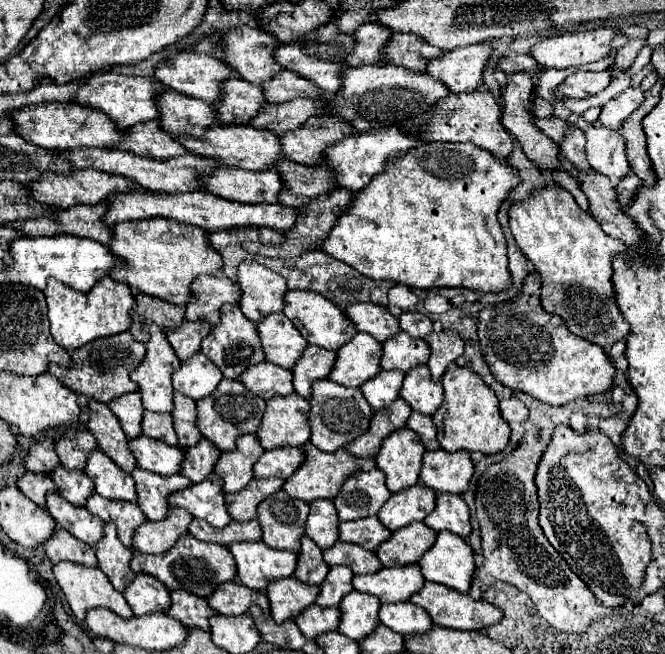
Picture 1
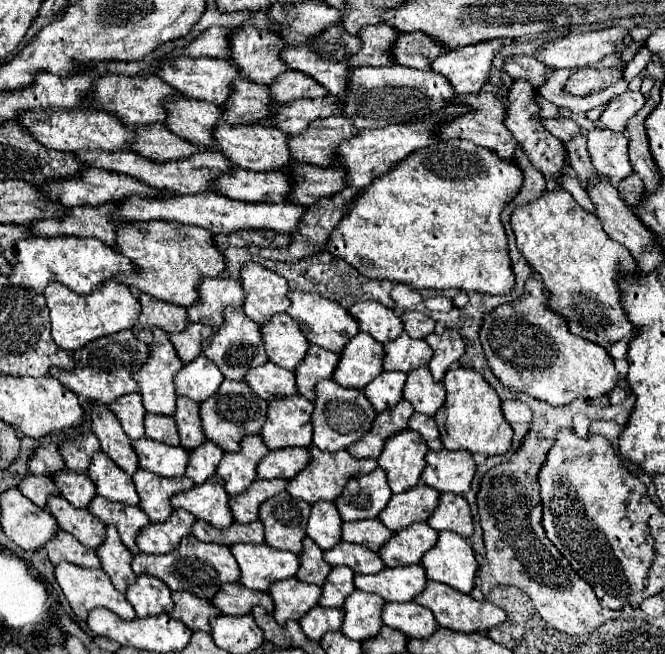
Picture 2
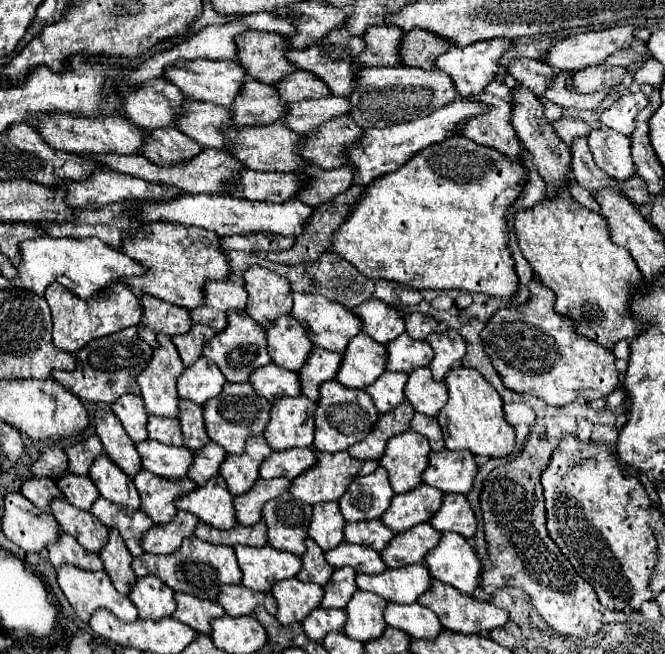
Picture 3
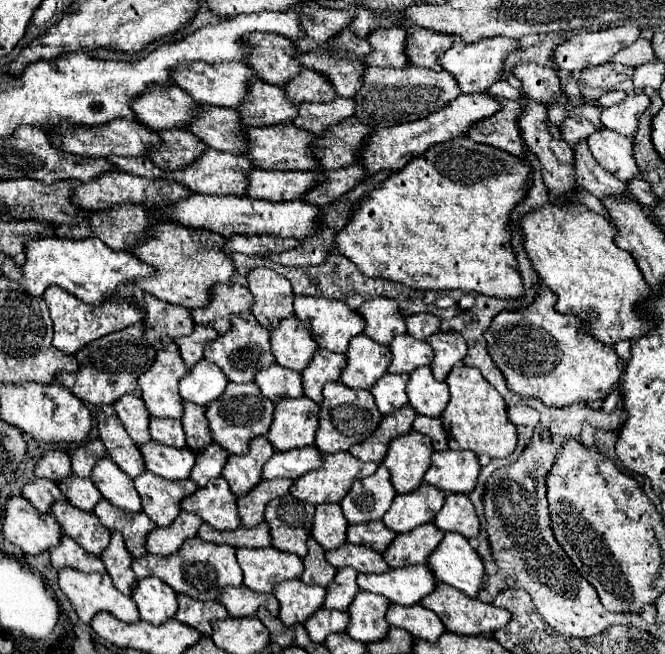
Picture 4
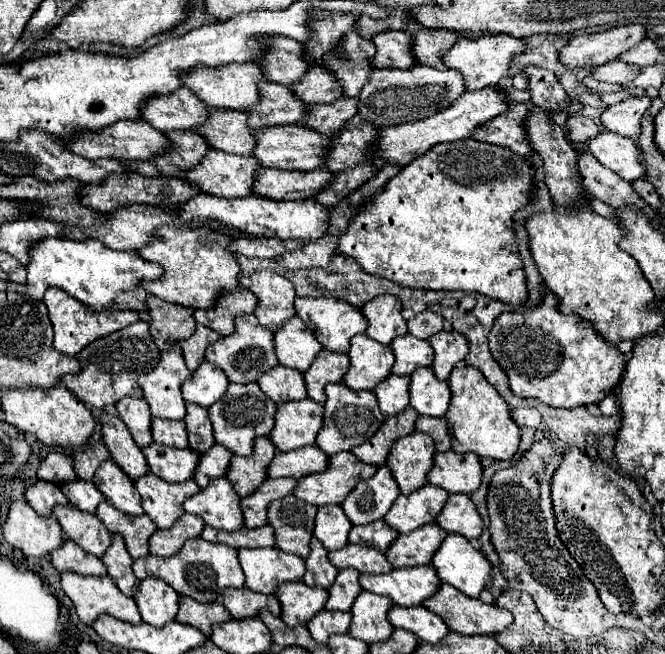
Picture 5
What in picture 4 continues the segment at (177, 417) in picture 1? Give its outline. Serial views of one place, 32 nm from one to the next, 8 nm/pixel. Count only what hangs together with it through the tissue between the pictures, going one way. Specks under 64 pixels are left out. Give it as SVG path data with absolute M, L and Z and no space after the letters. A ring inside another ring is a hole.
M184 402L184 416L182 416L184 432L188 448L194 452L202 452L208 444L212 444L212 436L208 432L208 420L204 416L204 408L192 402Z

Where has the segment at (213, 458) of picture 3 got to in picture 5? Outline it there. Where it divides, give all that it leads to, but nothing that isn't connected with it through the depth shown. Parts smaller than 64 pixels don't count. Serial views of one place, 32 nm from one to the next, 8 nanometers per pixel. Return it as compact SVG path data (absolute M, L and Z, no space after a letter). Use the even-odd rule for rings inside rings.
M214 444L208 452L204 452L200 456L200 464L196 468L194 480L200 488L206 488L210 480L214 478L222 478L228 472L228 464L232 460L232 452L228 452L228 448L224 448L222 444Z

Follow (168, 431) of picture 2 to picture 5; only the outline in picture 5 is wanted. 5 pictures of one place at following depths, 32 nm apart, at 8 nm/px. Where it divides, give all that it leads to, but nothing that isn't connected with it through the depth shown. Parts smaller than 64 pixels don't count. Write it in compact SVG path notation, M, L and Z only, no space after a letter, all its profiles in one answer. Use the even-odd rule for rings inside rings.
M154 418L152 420L152 436L154 436L156 444L188 448L188 430L184 428L184 422Z

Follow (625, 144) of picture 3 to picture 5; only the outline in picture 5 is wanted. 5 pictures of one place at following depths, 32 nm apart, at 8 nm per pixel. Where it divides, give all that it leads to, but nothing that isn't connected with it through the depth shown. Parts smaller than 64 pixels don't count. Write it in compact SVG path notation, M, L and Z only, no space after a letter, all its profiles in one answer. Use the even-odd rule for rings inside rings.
M602 132L596 138L592 138L588 146L602 166L614 170L624 180L634 182L638 178L644 178L640 146L632 138L624 138L612 132Z

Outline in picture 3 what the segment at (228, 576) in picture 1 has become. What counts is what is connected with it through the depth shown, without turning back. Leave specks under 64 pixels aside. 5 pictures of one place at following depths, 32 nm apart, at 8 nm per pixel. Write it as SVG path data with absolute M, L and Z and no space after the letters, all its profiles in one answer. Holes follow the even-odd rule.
M192 536L182 542L182 546L168 554L168 556L158 556L158 554L144 554L134 558L132 570L136 572L138 578L142 576L158 576L164 584L168 584L174 592L186 592L192 594L200 600L216 600L218 592L224 584L240 584L242 582L242 572L234 556L232 546L216 546L210 542L202 542L200 538Z

